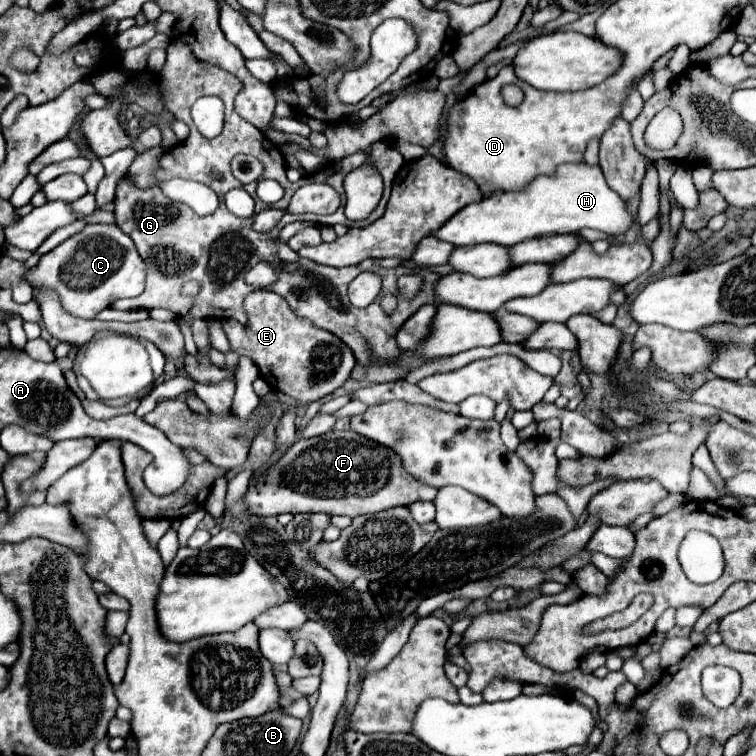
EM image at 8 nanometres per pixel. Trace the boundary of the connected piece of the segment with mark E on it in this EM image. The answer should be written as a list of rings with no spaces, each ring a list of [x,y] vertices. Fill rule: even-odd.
[[[258,289],[246,297],[244,307],[248,313],[246,327],[232,319],[224,319],[222,327],[228,335],[232,351],[254,359],[260,369],[260,377],[266,379],[272,389],[298,401],[316,401],[342,387],[350,377],[356,359],[348,345],[344,345],[336,335],[296,317],[280,295],[268,289]]]

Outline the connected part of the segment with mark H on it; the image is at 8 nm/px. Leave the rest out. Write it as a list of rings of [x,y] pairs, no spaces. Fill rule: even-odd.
[[[586,161],[580,163],[562,163],[558,165],[554,175],[540,175],[522,191],[496,191],[490,197],[466,205],[462,213],[456,213],[444,229],[438,229],[432,233],[440,241],[448,241],[454,245],[478,245],[478,243],[504,243],[504,245],[516,245],[518,241],[526,241],[532,237],[542,235],[556,235],[556,233],[578,233],[582,229],[598,229],[606,235],[622,235],[626,233],[634,223],[634,215],[628,211],[626,201],[614,193],[602,175],[600,165],[588,165]]]

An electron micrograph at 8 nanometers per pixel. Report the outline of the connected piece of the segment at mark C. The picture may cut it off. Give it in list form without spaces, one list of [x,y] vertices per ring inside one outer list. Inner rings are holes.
[[[86,225],[78,235],[42,255],[40,263],[26,273],[28,283],[48,283],[58,291],[64,309],[76,317],[94,319],[116,299],[136,297],[144,291],[146,265],[138,255],[134,241],[116,225]]]

